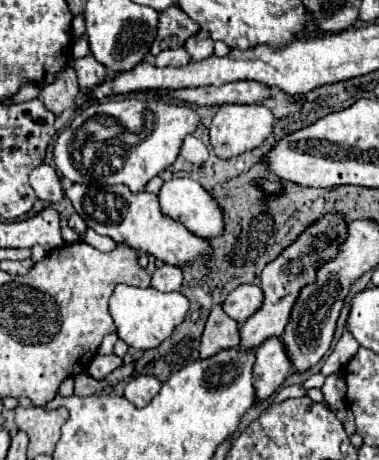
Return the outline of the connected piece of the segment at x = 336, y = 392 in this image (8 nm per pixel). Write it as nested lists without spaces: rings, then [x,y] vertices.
[[[335,373],[335,375],[329,375],[321,387],[321,393],[323,393],[323,403],[337,411],[339,407],[345,405],[345,391],[347,391],[347,385],[345,385],[345,379],[341,373]]]

